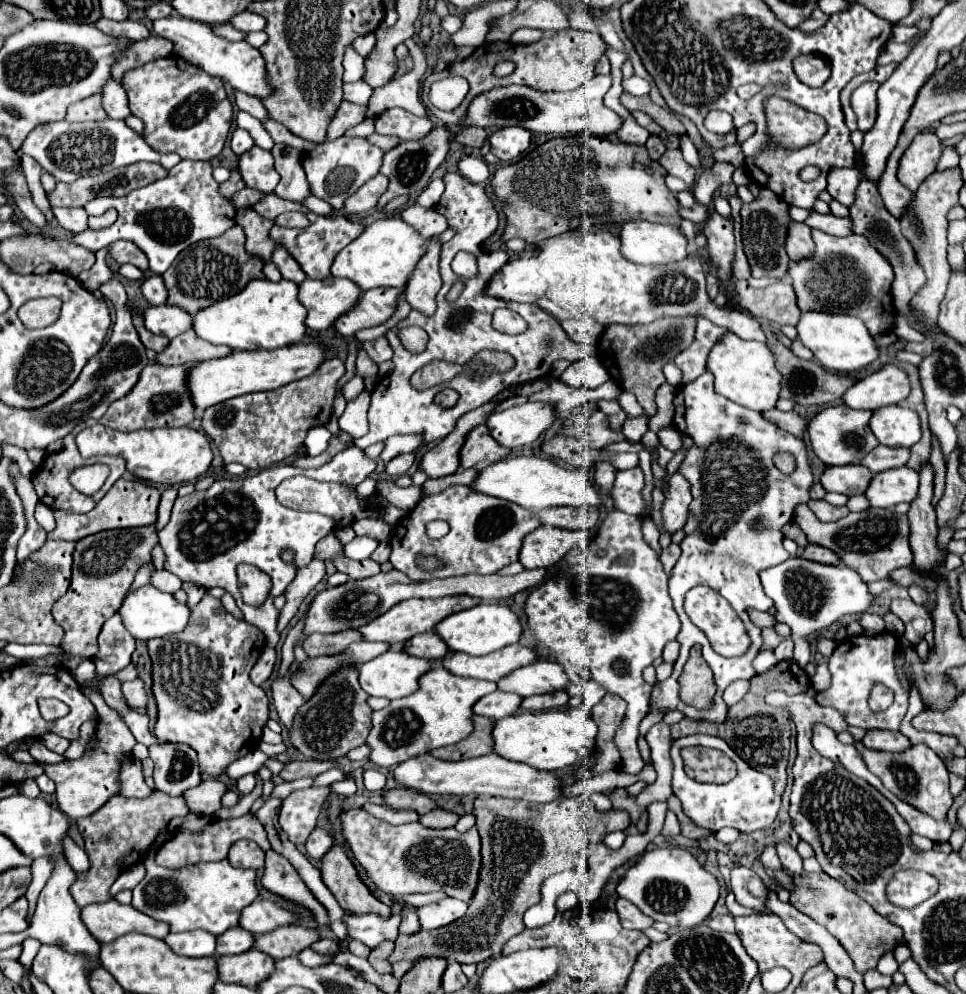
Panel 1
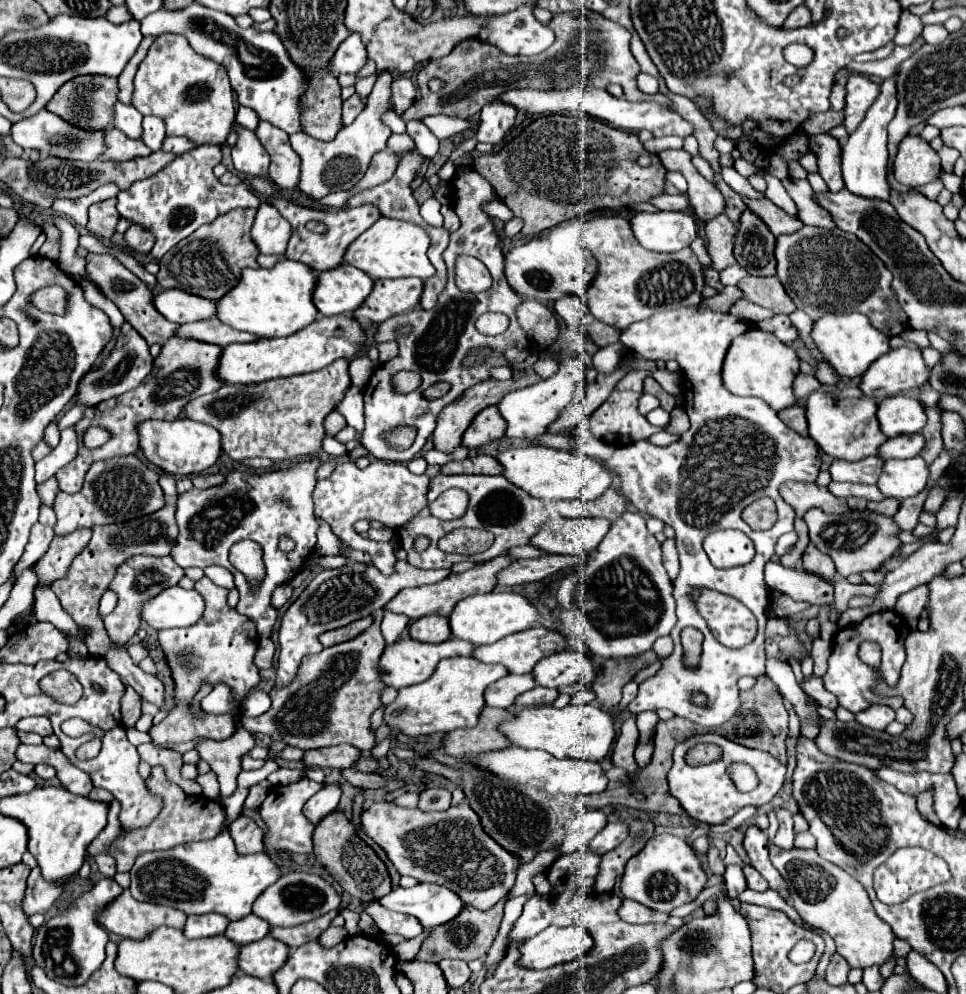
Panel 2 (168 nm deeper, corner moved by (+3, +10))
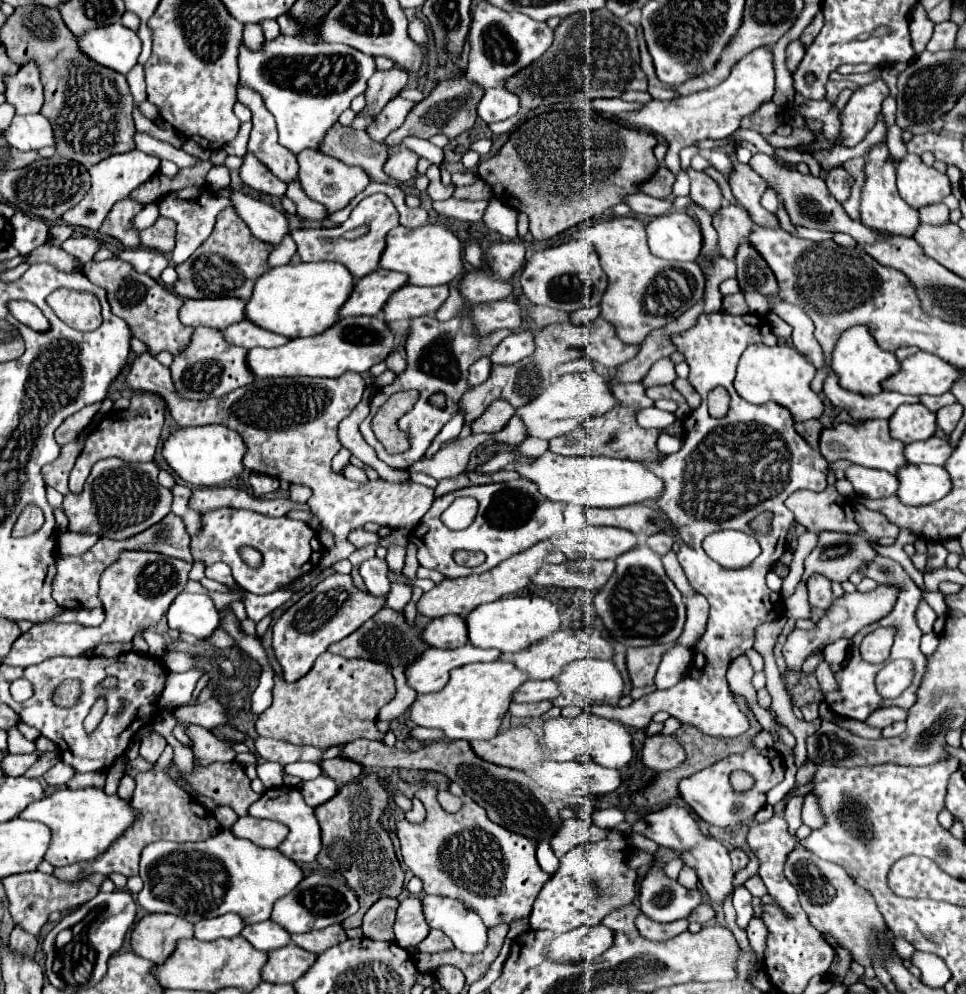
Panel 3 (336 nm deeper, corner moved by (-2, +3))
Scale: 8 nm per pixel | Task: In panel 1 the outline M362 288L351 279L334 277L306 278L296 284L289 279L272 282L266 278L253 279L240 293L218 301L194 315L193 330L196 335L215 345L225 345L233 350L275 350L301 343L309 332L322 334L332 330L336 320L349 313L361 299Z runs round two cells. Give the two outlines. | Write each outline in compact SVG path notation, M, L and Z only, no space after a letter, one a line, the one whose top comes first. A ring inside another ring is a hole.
M330 274L326 279L306 278L299 283L299 301L307 311L305 319L308 332L322 334L332 330L336 320L349 313L361 299L362 288L351 279L334 277Z
M253 279L237 295L198 311L194 315L193 330L201 339L233 350L275 350L298 344L309 333L305 322L307 311L298 295L299 284L289 279L278 282Z

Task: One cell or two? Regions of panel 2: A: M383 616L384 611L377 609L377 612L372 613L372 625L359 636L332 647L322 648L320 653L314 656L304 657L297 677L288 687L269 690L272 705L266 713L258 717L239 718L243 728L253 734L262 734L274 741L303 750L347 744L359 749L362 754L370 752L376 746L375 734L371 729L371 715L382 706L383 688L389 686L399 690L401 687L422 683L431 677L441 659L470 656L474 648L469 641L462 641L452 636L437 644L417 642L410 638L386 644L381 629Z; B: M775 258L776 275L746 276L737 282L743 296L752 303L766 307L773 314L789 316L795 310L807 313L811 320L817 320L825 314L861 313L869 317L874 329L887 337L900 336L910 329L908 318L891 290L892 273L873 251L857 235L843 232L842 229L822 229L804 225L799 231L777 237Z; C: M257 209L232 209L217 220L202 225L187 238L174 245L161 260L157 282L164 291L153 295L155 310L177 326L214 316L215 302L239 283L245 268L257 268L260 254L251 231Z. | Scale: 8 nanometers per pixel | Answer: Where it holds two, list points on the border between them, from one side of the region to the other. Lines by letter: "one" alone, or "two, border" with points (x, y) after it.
A: two, border (386, 644), (377, 662), (379, 678), (385, 686)
B: two, border (776, 275), (781, 286), (797, 309)
C: two, border (164, 290), (167, 288), (180, 288), (186, 292), (215, 301)

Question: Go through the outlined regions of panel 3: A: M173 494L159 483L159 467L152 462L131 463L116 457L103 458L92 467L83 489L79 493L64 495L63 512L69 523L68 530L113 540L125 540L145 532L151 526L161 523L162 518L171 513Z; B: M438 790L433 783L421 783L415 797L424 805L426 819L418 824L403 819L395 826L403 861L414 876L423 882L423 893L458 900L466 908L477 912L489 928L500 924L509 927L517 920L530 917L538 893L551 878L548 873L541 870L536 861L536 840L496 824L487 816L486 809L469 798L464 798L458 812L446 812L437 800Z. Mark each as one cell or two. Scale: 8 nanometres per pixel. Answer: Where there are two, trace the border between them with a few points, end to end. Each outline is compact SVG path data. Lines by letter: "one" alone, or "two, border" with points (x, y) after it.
A: one
B: one

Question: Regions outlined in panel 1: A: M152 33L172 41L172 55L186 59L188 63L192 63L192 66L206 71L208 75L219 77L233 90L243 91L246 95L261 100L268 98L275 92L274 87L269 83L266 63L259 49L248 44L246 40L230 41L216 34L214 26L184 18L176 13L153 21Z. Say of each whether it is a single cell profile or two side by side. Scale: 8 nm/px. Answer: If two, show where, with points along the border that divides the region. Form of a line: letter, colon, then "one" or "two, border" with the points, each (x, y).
A: one

